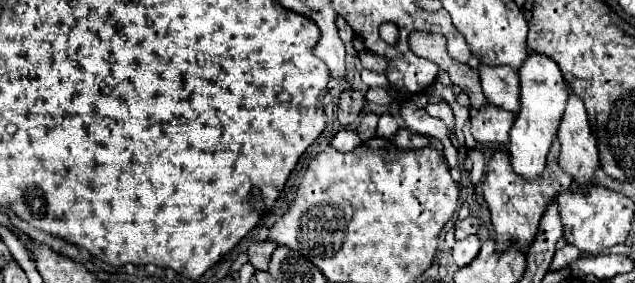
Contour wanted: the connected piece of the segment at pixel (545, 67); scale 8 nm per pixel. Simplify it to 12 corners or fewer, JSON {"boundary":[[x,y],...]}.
{"boundary":[[545,54],[519,68],[521,110],[509,154],[523,178],[537,178],[569,86]]}

